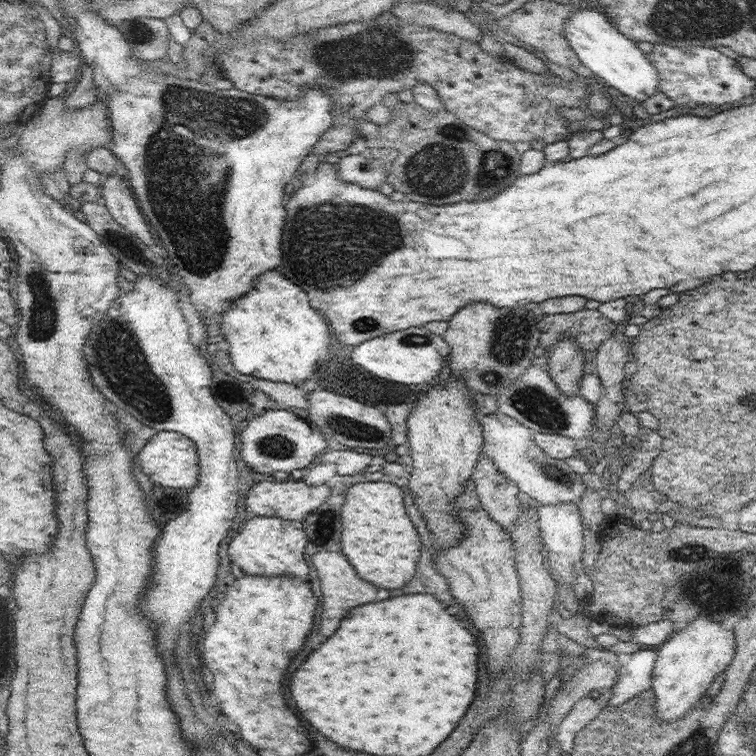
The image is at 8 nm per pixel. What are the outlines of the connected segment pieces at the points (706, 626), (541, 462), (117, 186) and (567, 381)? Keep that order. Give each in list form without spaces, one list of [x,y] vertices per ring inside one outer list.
[[[699,617],[687,624],[685,627],[679,627],[674,634],[668,637],[658,646],[658,656],[656,657],[652,673],[652,690],[654,704],[656,704],[656,718],[660,722],[674,722],[682,718],[690,708],[699,704],[700,698],[707,692],[708,687],[716,679],[718,673],[723,673],[726,667],[730,665],[732,657],[736,652],[735,632],[722,629],[722,622],[716,622],[707,617]]]
[[[500,410],[490,415],[481,415],[483,430],[483,456],[492,459],[493,464],[519,488],[543,506],[576,505],[583,500],[587,492],[582,475],[575,474],[562,459],[548,456],[544,450],[535,444],[532,431],[520,424],[511,416],[506,416]]]
[[[117,174],[103,175],[101,186],[102,197],[104,198],[102,203],[107,207],[112,218],[114,218],[118,224],[121,224],[124,228],[130,230],[130,232],[142,240],[146,246],[152,246],[159,242],[157,237],[152,234],[151,227],[144,217],[144,214],[142,214],[140,206],[138,206],[136,198],[134,198],[133,191],[131,190],[127,179]]]
[[[564,336],[554,348],[551,348],[548,356],[548,372],[550,378],[556,382],[560,394],[576,396],[584,374],[585,353],[574,342],[574,338]]]

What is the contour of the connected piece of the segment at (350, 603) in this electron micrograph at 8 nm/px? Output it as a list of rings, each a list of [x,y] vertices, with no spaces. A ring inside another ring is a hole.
[[[318,552],[318,554],[312,556],[312,564],[310,566],[314,566],[317,570],[323,592],[322,596],[324,596],[322,612],[320,612],[320,626],[316,628],[316,632],[312,632],[306,638],[302,650],[290,662],[286,674],[290,674],[290,670],[296,670],[306,660],[306,656],[310,656],[326,638],[330,638],[330,634],[334,634],[334,630],[338,628],[340,620],[344,618],[344,614],[350,608],[354,608],[358,604],[366,604],[366,602],[374,602],[376,600],[376,588],[370,582],[364,582],[362,578],[358,578],[356,572],[354,572],[354,568],[348,564],[348,560],[340,552]]]

